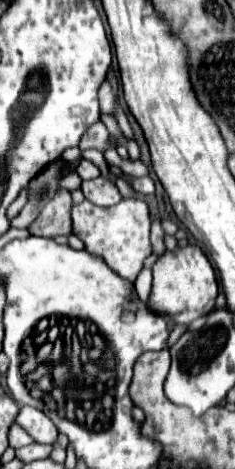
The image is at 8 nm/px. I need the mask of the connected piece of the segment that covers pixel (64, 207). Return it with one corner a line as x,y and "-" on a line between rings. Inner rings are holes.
58,190
54,198
44,206
38,218
28,226
32,236
54,238
54,236
70,236
72,234
72,218
70,218
72,198
68,190

